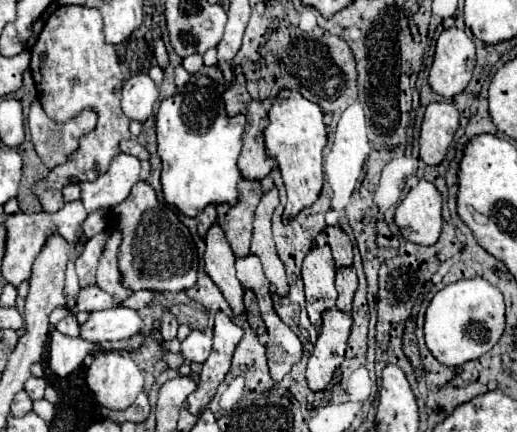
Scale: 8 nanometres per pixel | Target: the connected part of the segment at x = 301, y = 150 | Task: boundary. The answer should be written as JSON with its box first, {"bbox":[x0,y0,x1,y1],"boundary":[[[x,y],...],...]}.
{"bbox":[265,88,327,218],"boundary":[[[283,88],[269,110],[269,126],[265,128],[265,148],[279,164],[285,188],[287,204],[285,216],[293,218],[303,208],[311,206],[323,186],[323,148],[327,146],[327,126],[323,122],[323,112],[319,104],[305,100],[299,92]]]}

